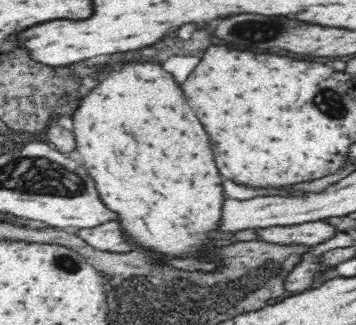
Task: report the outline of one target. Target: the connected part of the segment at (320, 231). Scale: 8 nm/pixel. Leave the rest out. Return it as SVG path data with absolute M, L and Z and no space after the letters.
M324 220L302 223L301 225L275 226L256 229L257 241L271 245L307 245L314 246L327 241L333 235L332 225Z

